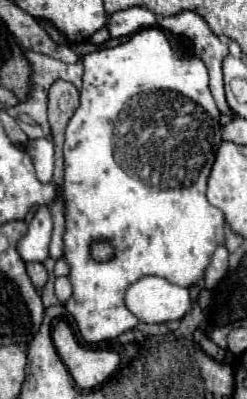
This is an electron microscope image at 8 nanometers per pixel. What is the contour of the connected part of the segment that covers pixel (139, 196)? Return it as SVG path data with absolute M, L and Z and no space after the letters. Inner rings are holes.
M144 28L130 36L128 42L118 44L114 48L102 48L90 54L82 56L84 64L84 86L80 90L80 106L74 112L74 116L68 122L66 128L66 140L64 140L64 192L62 192L62 202L64 202L64 214L66 214L66 232L64 232L64 258L70 264L70 282L74 288L72 298L64 304L66 310L74 316L78 322L80 334L86 342L102 342L102 340L114 340L128 328L136 328L138 320L128 318L128 308L124 304L124 294L130 284L140 280L142 276L154 274L162 276L172 284L180 284L182 288L190 288L204 276L204 268L210 262L212 252L216 246L224 244L224 214L212 206L206 200L206 182L216 158L218 144L222 142L220 136L220 112L216 108L216 102L210 94L208 88L208 70L200 58L178 58L166 38L166 34L160 28ZM92 242L110 242L114 248L114 254L106 262L98 262L90 256L90 244Z

